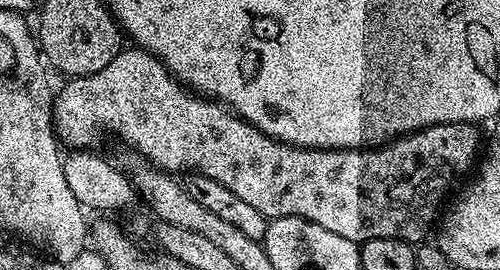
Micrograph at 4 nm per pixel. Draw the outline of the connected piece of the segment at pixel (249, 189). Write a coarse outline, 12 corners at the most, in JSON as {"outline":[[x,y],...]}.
{"outline":[[134,45],[54,96],[60,144],[108,131],[269,221],[428,238],[474,123],[294,147]]}

